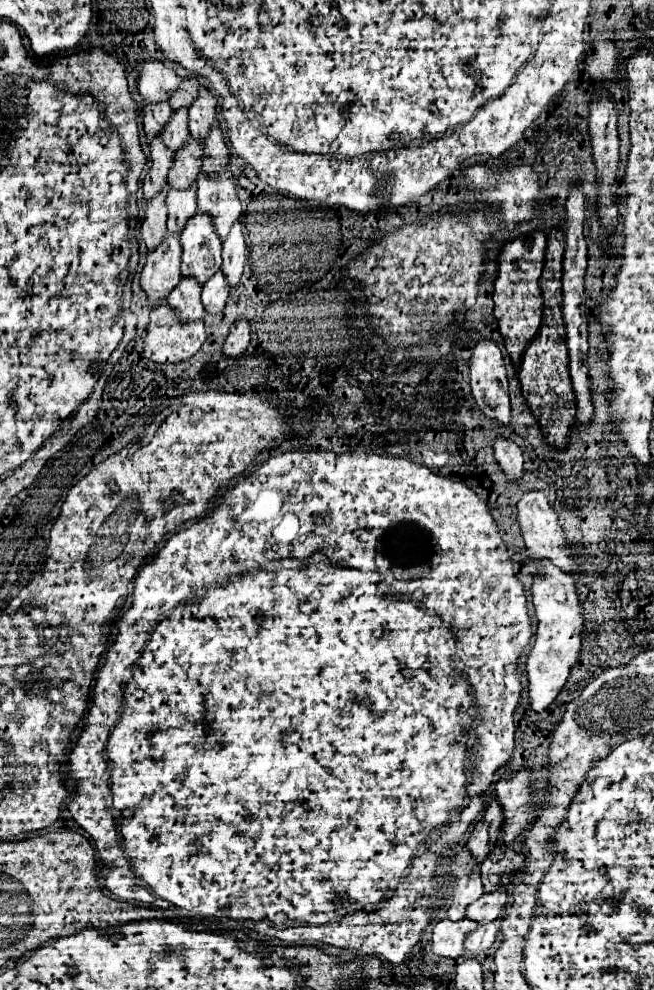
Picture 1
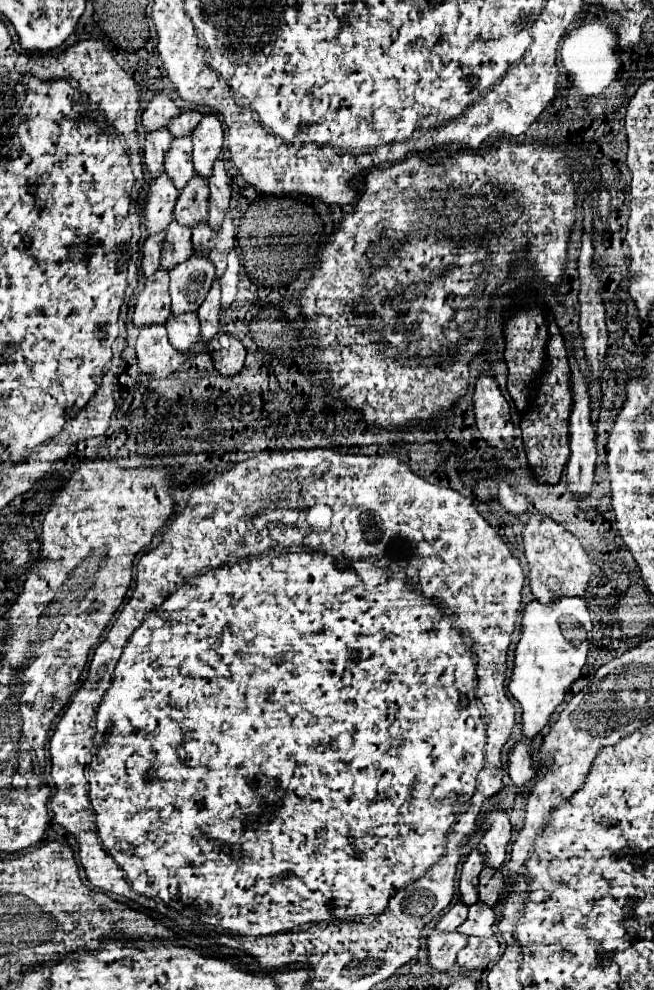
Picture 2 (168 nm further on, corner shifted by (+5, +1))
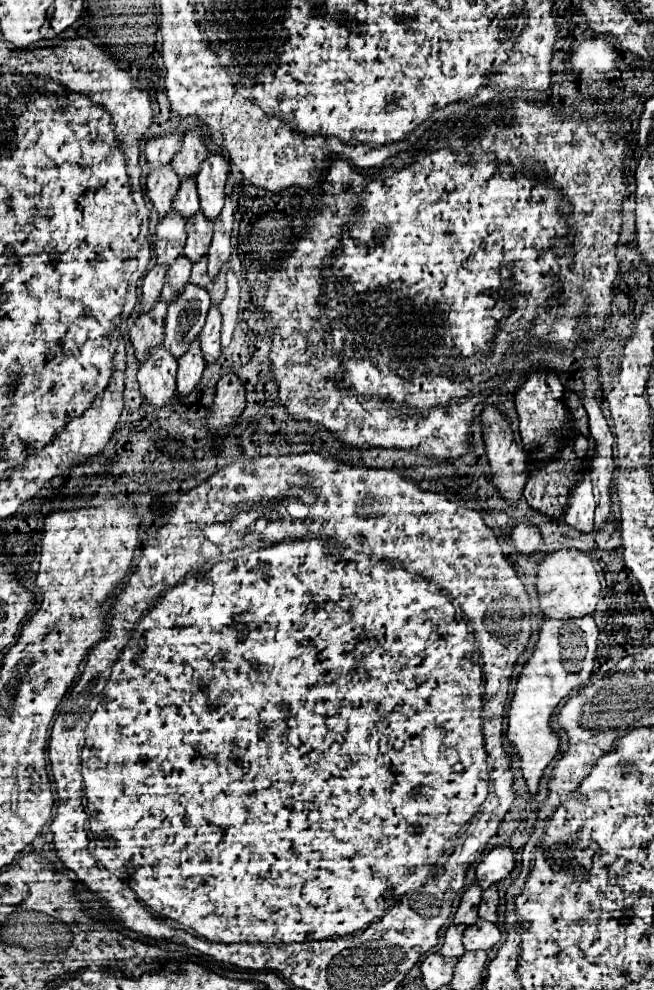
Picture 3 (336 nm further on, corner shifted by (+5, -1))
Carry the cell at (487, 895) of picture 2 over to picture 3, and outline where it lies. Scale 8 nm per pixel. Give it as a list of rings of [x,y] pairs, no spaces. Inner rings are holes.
[[[490,887],[490,889],[484,891],[484,897],[482,897],[482,903],[480,903],[480,911],[478,911],[480,919],[490,921],[490,923],[498,921],[498,905],[500,905],[498,899],[500,897],[498,897],[498,889],[496,887]]]

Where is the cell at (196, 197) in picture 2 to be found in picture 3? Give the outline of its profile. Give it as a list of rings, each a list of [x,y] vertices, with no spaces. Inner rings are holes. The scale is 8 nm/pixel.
[[[196,213],[186,223],[186,231],[188,231],[188,241],[186,241],[186,247],[184,247],[184,257],[188,257],[192,263],[196,263],[208,253],[212,233],[214,233],[212,223],[202,213]]]

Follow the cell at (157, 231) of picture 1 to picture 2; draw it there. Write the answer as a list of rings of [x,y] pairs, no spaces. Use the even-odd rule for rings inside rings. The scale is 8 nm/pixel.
[[[164,233],[148,235],[148,239],[142,245],[142,273],[150,277],[160,267],[160,249],[162,249]]]

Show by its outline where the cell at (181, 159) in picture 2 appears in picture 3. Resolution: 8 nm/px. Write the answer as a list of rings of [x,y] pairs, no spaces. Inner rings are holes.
[[[184,179],[176,197],[174,197],[174,209],[176,213],[180,213],[184,219],[188,219],[188,215],[196,215],[196,211],[200,211],[200,199],[196,193],[196,181]]]

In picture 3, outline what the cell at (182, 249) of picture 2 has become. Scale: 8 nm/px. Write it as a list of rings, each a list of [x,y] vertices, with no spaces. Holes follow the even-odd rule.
[[[178,257],[178,261],[174,263],[174,267],[168,269],[166,273],[166,285],[164,285],[164,291],[162,291],[162,297],[166,301],[174,299],[176,295],[180,295],[186,287],[186,283],[190,281],[190,269],[192,269],[192,263],[188,259]]]

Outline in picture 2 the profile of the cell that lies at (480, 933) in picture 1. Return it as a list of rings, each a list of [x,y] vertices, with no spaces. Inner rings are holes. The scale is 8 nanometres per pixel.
[[[468,937],[468,945],[460,949],[456,963],[462,969],[476,969],[486,965],[490,959],[494,959],[500,951],[500,945],[494,937]]]

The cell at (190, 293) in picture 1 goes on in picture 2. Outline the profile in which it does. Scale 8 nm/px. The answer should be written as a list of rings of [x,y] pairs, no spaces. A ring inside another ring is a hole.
[[[180,313],[180,317],[170,315],[168,321],[164,323],[168,329],[170,343],[178,351],[188,351],[194,347],[198,335],[200,335],[200,323],[196,313]]]

